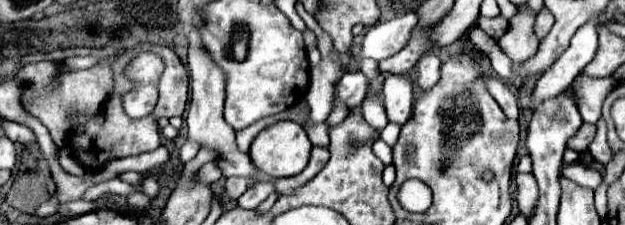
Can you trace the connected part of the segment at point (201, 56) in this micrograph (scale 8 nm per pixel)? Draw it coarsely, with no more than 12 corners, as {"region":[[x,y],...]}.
{"region":[[190,31],[188,139],[218,153],[224,177],[260,171],[224,121],[226,75]]}

